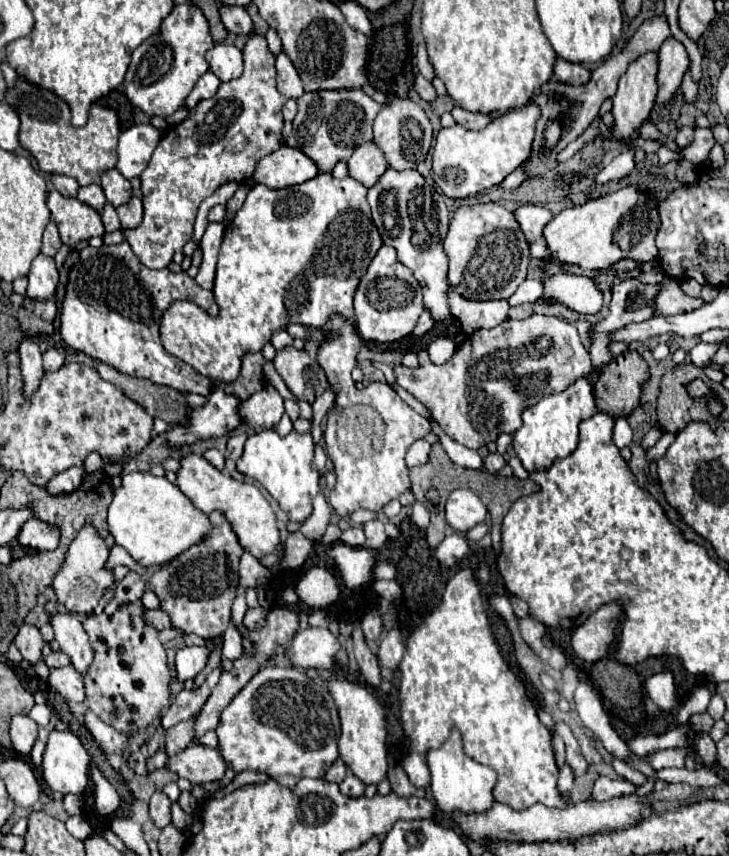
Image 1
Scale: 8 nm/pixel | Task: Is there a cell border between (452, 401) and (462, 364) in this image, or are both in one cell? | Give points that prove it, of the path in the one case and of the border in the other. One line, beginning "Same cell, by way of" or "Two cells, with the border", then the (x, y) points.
Same cell, by way of (460, 383)

